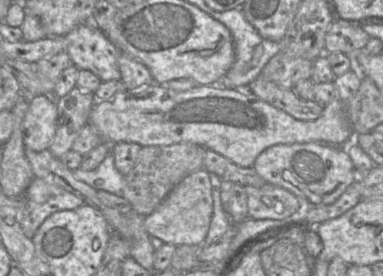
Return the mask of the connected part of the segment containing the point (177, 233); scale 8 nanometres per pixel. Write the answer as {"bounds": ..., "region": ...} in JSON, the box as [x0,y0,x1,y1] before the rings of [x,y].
{"bounds":[144,169,213,245],"region":[[[199,169],[175,186],[157,209],[144,217],[144,227],[150,236],[166,244],[202,245],[209,231],[213,215],[212,186],[209,172]]]}

